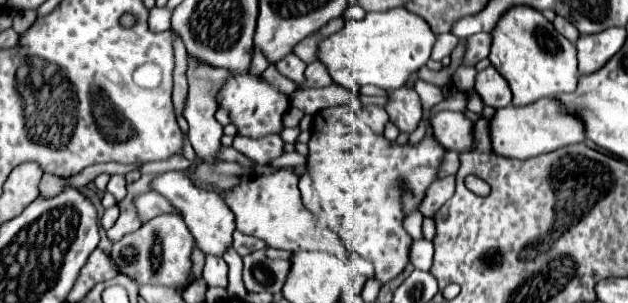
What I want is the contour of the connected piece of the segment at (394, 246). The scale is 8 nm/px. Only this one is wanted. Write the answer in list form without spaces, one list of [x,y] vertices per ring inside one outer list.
[[[329,107],[319,111],[321,115],[313,117],[313,131],[309,139],[307,171],[311,177],[311,187],[315,197],[321,203],[327,225],[337,233],[347,249],[357,251],[361,257],[367,257],[375,267],[375,277],[381,283],[395,279],[405,265],[409,263],[409,243],[411,237],[403,229],[403,217],[409,209],[417,209],[429,185],[437,179],[437,167],[443,157],[443,147],[435,137],[423,139],[419,145],[393,147],[383,135],[375,135],[359,119],[359,113],[351,113],[349,107]]]

